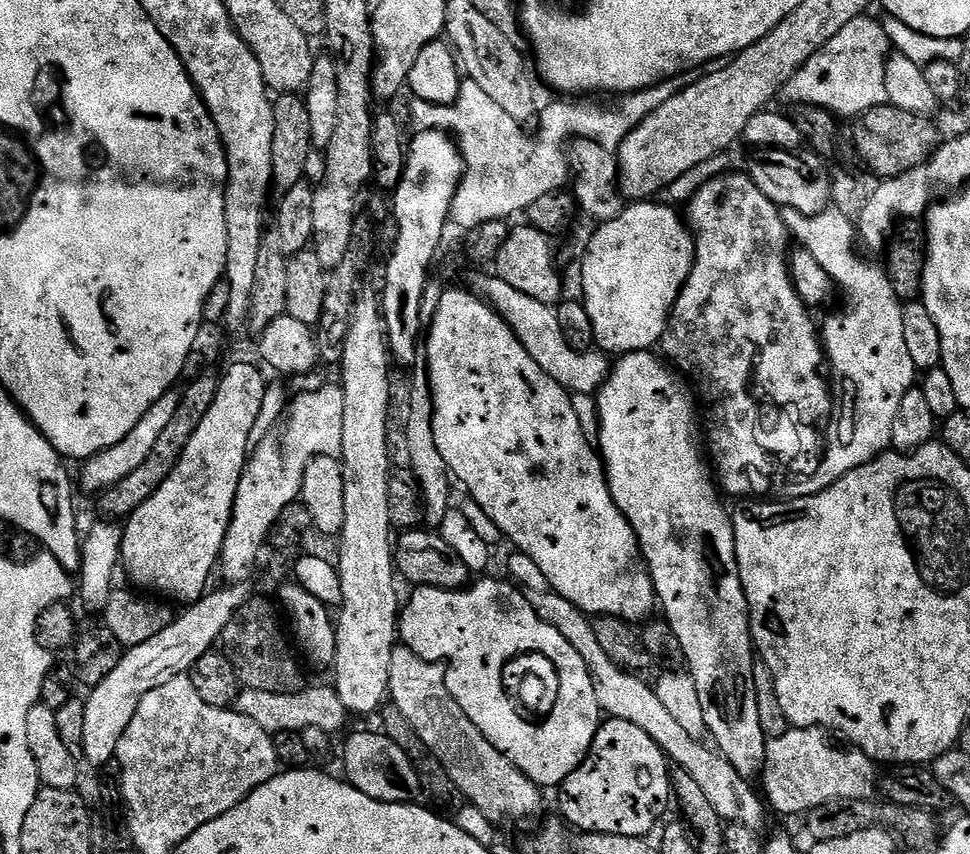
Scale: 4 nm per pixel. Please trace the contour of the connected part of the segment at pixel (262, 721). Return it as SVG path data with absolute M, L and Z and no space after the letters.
M305 686L300 692L294 694L270 694L270 690L254 690L241 687L234 701L235 711L241 712L250 722L258 722L262 730L270 733L299 732L302 733L310 726L336 734L344 724L344 719L349 718L350 712L345 708L342 698L338 698L335 687L312 688Z

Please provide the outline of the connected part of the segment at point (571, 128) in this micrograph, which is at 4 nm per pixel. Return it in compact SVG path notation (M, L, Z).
M688 74L671 76L652 88L621 95L620 108L602 108L598 104L552 104L543 109L540 140L523 132L521 121L510 118L490 94L485 94L478 82L461 79L460 96L454 104L413 103L412 116L420 130L447 130L458 141L464 158L464 177L452 199L451 219L467 230L482 222L508 220L515 212L527 213L528 207L542 194L559 192L570 180L570 165L566 145L570 138L593 140L615 153L620 143L630 135L658 106L670 102L674 94L686 90L693 77Z

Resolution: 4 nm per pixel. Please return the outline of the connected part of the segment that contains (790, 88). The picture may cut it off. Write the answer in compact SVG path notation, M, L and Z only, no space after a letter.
M868 14L859 16L849 25L844 26L822 50L810 57L799 68L798 73L794 74L794 78L783 87L781 99L792 103L792 106L822 108L836 116L844 114L848 116L847 118L854 118L866 110L887 103L884 74L892 47L883 23L879 19L876 21L870 17L871 15Z

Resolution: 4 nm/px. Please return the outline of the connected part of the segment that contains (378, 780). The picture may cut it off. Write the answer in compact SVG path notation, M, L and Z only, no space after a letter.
M356 732L344 744L344 772L348 783L353 784L362 794L387 804L410 804L421 795L419 775L415 772L410 758L403 753L395 742L386 735L376 732Z

